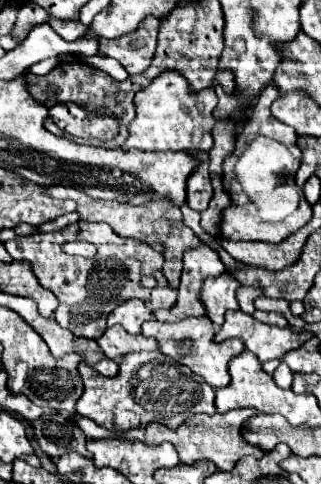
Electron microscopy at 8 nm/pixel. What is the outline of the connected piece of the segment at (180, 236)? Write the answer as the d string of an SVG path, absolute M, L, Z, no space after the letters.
M43 187L51 197L69 197L77 203L77 213L81 219L85 221L95 221L95 223L107 223L117 235L121 237L131 237L131 239L137 239L137 231L141 233L139 239L147 241L147 243L153 243L153 241L161 241L165 245L165 251L163 251L163 257L165 257L165 265L163 265L163 275L167 277L169 285L171 287L177 287L177 279L181 277L181 257L183 257L183 251L189 249L189 247L195 247L199 245L199 239L197 235L181 221L181 211L179 207L175 207L169 199L153 199L153 201L147 201L143 205L131 205L131 203L117 203L117 201L97 201L97 199L91 199L89 195L85 195L83 191L79 189L65 189L65 187Z

